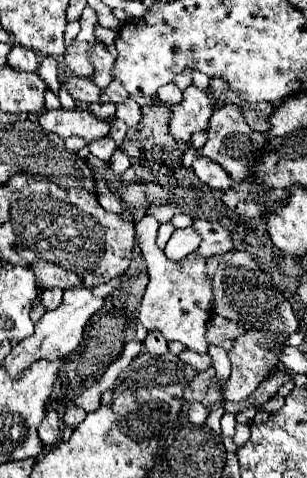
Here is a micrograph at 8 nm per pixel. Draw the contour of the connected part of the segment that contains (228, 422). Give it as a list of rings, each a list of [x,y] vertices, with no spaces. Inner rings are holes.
[[[225,413],[221,418],[221,430],[225,436],[233,437],[236,431],[236,415]]]

